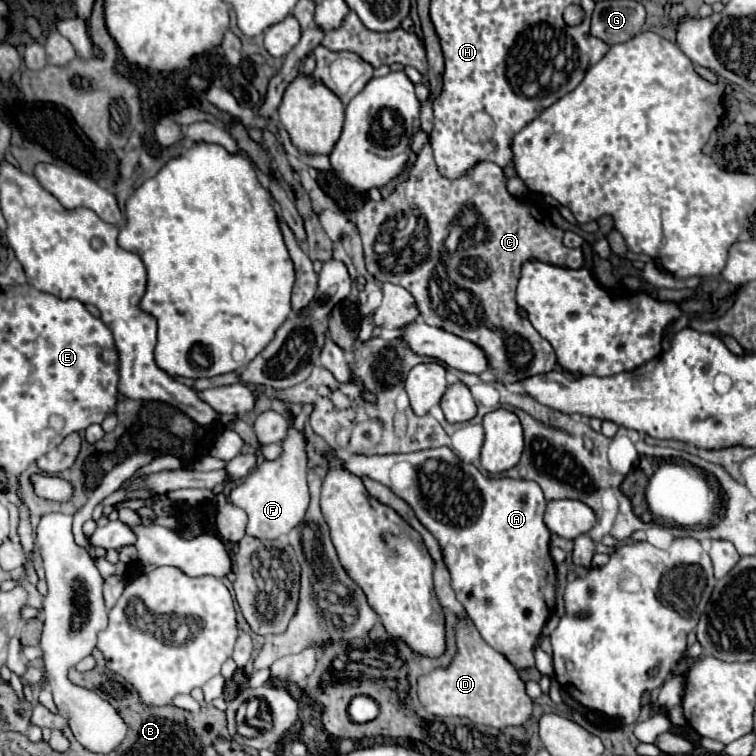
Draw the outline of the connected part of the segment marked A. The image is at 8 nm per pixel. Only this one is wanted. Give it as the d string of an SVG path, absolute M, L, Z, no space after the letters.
M449 447L371 457L355 453L343 459L343 469L357 477L371 477L387 485L395 495L413 507L421 525L439 541L445 565L451 573L451 587L467 609L467 615L479 635L495 651L503 653L511 665L519 669L533 667L533 647L557 601L555 563L549 555L551 531L543 521L547 499L539 485L527 479L487 477L473 463L461 461Z

